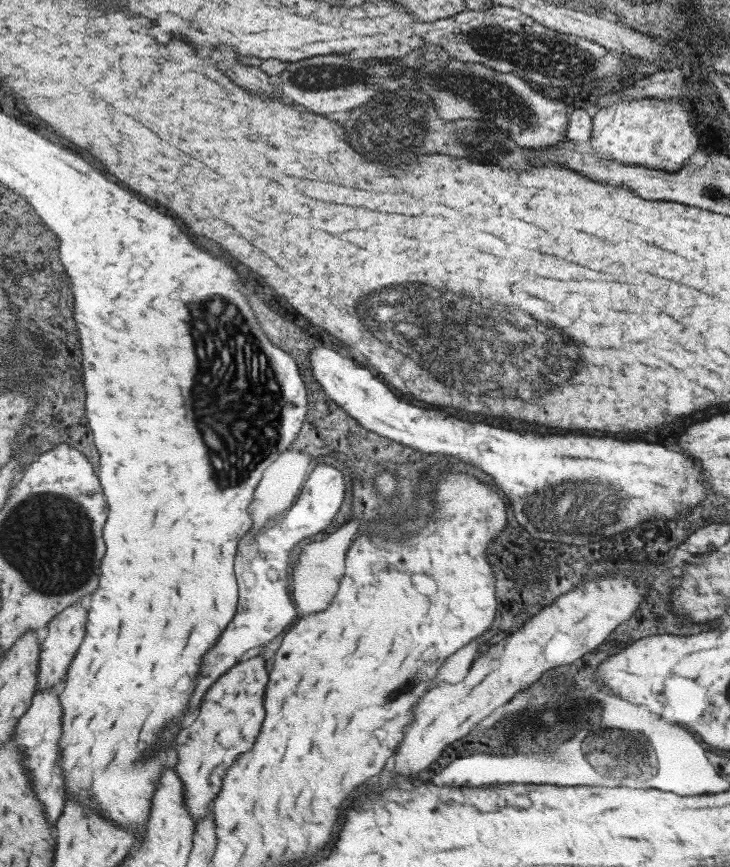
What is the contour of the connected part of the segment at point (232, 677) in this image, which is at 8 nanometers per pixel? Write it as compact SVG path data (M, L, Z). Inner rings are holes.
M258 654L235 665L207 691L194 723L181 729L175 738L176 770L186 786L186 804L196 824L208 815L210 805L222 792L231 765L258 742L266 720L266 690L270 684L267 664Z

